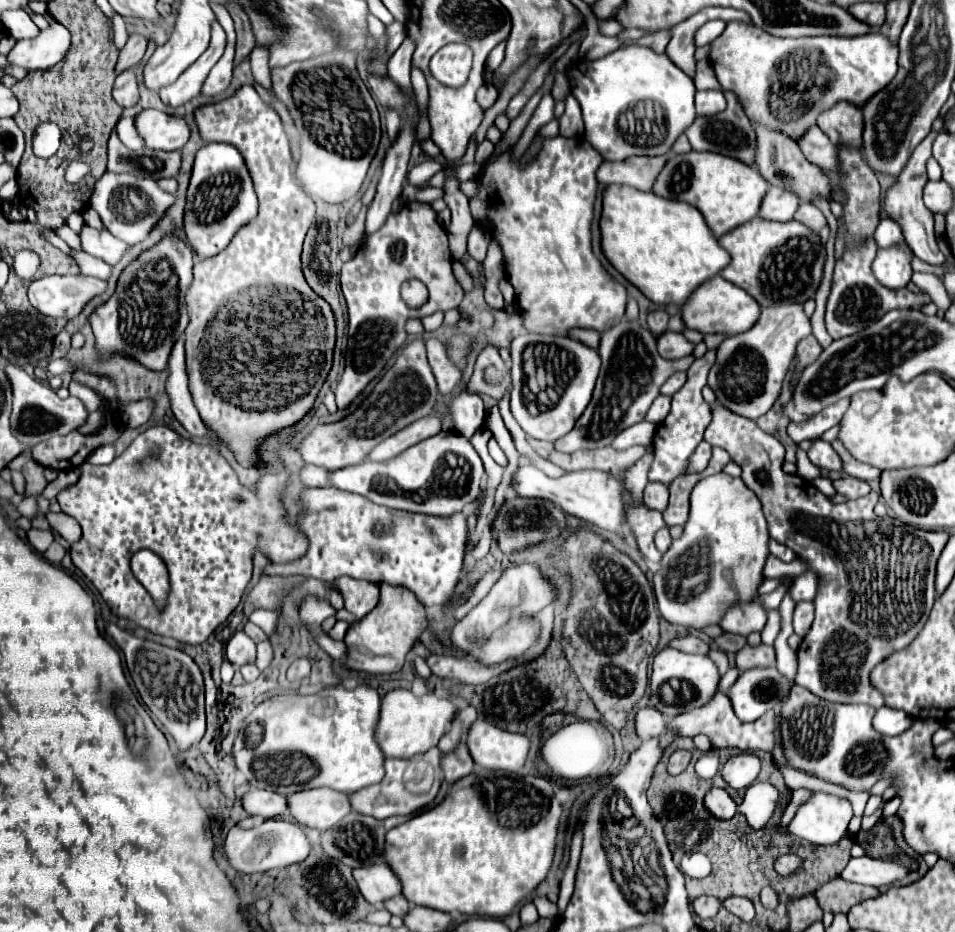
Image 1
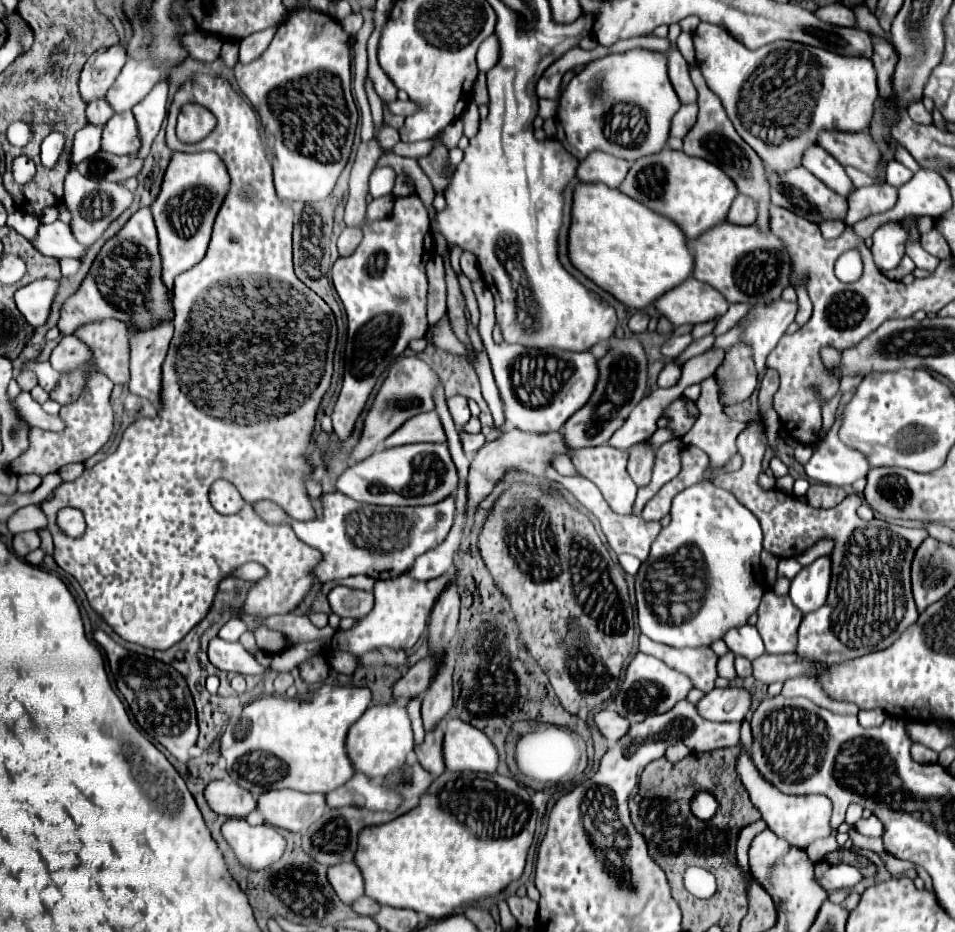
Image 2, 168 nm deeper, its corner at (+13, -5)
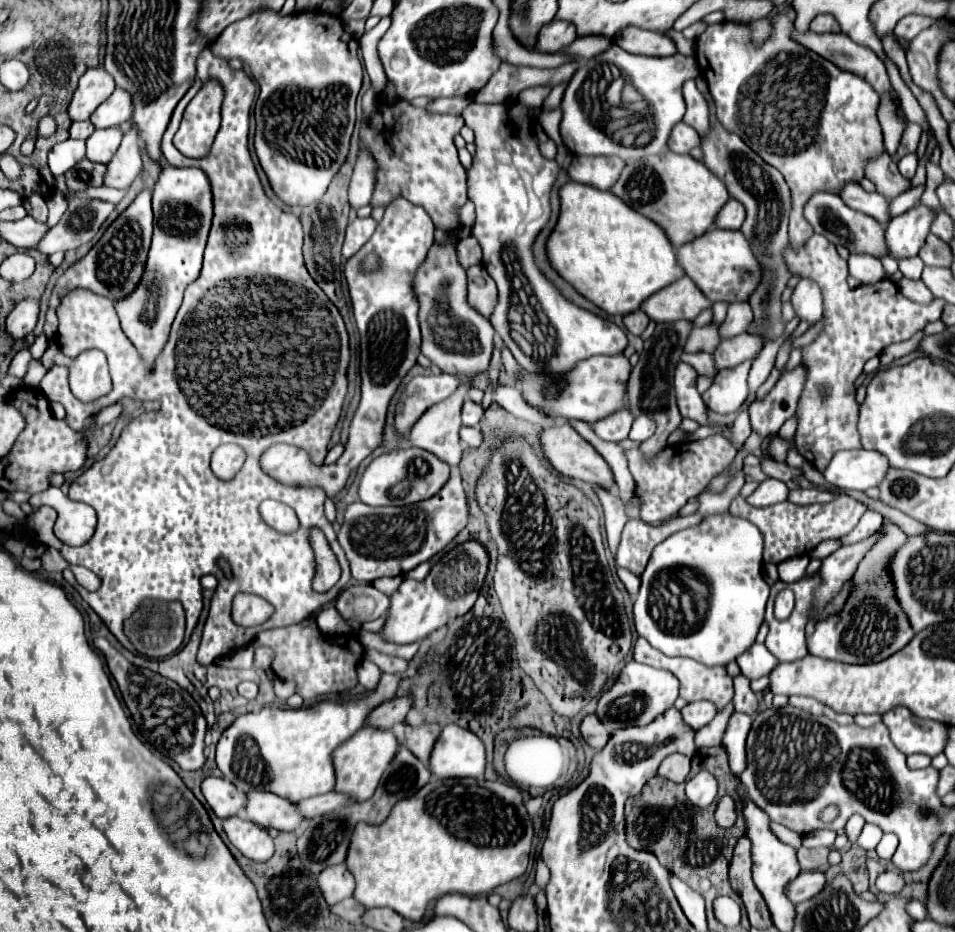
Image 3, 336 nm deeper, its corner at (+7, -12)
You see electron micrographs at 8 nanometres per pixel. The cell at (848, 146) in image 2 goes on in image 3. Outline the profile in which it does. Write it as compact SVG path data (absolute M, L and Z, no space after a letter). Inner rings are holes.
M884 152L878 160L868 162L866 166L866 178L870 178L876 184L876 192L886 196L888 200L900 196L902 192L906 192L910 188L910 180L900 176L896 162L888 156L888 152Z

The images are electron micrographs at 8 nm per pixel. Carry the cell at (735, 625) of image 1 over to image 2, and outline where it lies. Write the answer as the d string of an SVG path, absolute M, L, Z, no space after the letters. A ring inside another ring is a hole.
M748 623L742 625L740 629L726 631L724 641L734 655L742 655L750 661L764 653L764 643L762 643L762 637L760 637L758 629L754 625L748 625Z

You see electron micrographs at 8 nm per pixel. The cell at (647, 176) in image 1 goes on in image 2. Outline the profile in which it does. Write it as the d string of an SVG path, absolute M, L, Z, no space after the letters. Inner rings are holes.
M594 151L584 161L580 161L576 177L584 183L604 183L616 189L622 183L622 179L626 179L628 171L630 171L630 163L626 159L618 159L602 151Z

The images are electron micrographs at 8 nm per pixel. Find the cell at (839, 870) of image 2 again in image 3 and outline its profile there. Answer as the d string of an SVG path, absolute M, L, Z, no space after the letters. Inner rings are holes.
M818 870L800 872L800 876L796 876L796 880L792 880L792 884L788 884L788 900L794 904L810 900L824 888L824 884L826 884L826 876L822 872L818 872Z

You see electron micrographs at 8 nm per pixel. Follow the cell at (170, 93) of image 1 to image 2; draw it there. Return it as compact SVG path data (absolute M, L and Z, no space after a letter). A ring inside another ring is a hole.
M160 81L134 109L134 117L140 129L140 137L142 137L142 149L134 155L134 157L146 157L150 151L150 145L154 141L154 137L158 135L162 121L166 119L166 109L168 105L168 83Z

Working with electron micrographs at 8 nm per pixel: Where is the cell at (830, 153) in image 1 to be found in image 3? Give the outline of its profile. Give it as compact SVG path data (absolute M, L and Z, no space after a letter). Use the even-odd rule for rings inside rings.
M858 182L846 184L840 198L844 200L846 206L850 206L852 210L858 210L862 214L868 214L872 218L876 218L880 224L888 224L890 216L888 216L888 208L886 208L886 198L880 196L878 192L866 192Z

